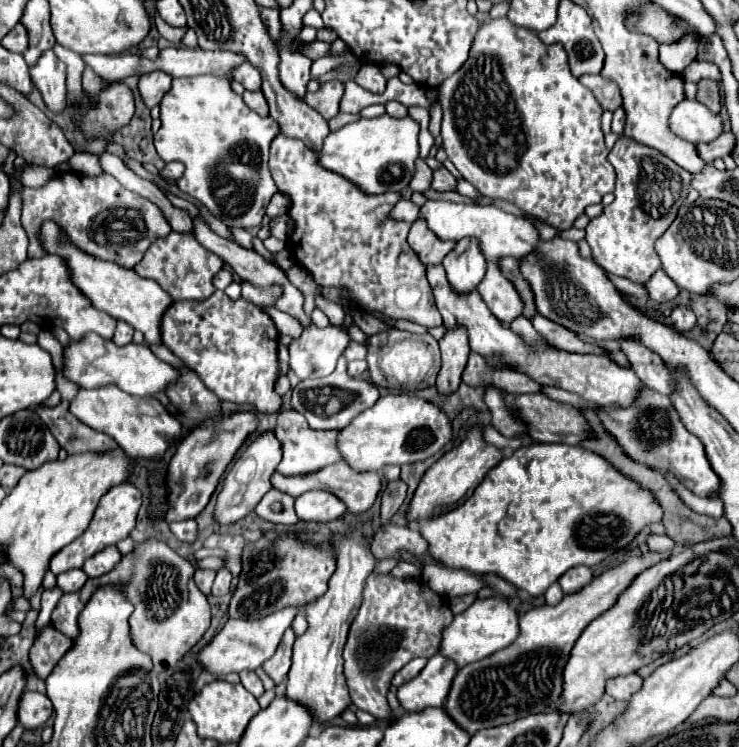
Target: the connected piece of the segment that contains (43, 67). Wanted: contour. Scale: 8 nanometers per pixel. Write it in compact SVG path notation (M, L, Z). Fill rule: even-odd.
M53 49L45 51L41 59L29 69L31 79L39 93L43 95L43 101L53 113L59 113L65 109L65 63L57 59Z

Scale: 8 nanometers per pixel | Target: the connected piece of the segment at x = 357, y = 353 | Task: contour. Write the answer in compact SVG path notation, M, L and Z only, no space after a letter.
M351 339L351 341L349 341L349 347L343 351L343 357L345 357L347 363L349 363L349 361L355 361L355 359L365 359L365 345L355 343L355 341Z

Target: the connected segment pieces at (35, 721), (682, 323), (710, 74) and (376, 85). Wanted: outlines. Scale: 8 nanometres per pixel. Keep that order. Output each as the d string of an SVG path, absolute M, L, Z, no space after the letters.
M25 691L25 695L21 695L17 719L19 719L19 725L23 725L23 729L29 729L29 731L39 729L41 725L45 725L51 713L53 713L53 705L47 695L37 691Z
M675 307L669 319L677 331L687 331L695 325L695 313L689 307Z
M693 61L685 71L683 71L685 81L701 81L701 79L721 79L721 71L717 69L715 63L707 61Z
M363 63L357 77L355 77L357 85L361 85L363 89L371 91L371 93L383 93L385 91L385 77L381 75L381 69L377 65L369 65Z

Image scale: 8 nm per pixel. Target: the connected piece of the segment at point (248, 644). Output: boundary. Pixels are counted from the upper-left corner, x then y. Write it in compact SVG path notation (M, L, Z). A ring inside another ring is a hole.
M287 607L287 609L281 609L273 615L267 615L267 617L257 619L257 621L229 619L225 623L225 627L213 637L213 641L201 649L201 653L197 655L197 661L203 665L203 669L207 669L215 677L223 677L231 671L237 671L237 673L245 671L245 669L255 671L275 653L285 629L293 623L295 613L297 613L295 607Z

